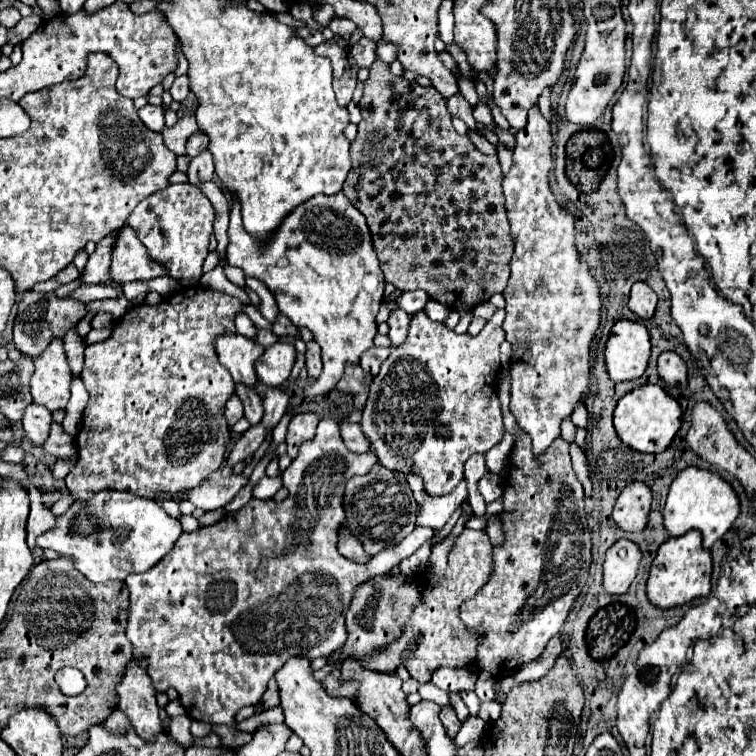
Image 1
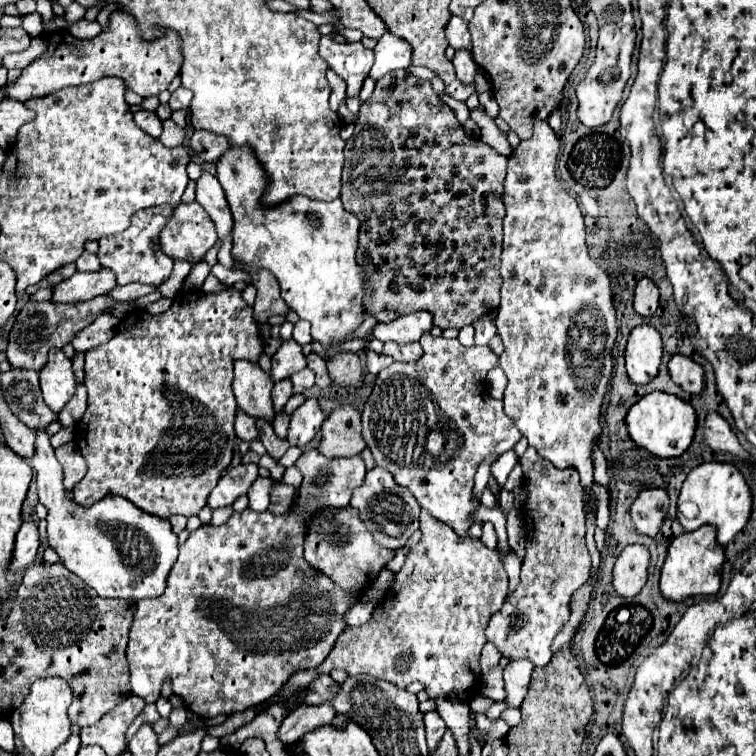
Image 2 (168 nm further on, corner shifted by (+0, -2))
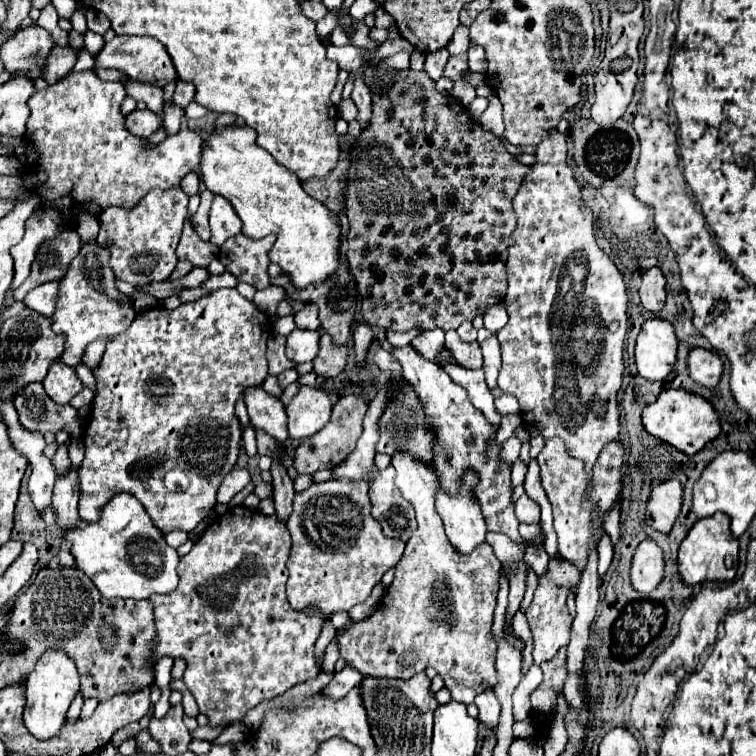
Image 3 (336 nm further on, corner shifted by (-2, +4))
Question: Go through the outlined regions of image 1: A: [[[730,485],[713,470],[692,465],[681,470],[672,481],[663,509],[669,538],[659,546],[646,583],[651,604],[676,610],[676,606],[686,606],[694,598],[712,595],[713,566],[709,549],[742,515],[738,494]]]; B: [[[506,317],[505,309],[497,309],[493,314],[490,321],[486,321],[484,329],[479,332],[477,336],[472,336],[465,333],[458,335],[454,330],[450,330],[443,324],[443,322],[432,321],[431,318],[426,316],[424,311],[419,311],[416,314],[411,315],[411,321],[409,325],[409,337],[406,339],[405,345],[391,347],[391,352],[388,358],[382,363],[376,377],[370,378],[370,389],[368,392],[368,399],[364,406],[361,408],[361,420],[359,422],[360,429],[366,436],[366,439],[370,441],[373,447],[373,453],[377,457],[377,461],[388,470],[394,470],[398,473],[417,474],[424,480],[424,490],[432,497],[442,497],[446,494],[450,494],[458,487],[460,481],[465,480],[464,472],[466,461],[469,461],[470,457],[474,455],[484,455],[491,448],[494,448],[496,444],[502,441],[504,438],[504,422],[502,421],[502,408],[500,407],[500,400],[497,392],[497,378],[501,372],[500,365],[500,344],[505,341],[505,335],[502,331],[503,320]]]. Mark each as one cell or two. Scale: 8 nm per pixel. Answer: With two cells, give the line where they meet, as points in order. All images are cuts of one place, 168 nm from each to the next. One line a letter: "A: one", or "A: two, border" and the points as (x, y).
A: two, border (669, 537), (682, 535), (689, 529), (696, 529), (701, 534), (702, 544), (708, 549)
B: one

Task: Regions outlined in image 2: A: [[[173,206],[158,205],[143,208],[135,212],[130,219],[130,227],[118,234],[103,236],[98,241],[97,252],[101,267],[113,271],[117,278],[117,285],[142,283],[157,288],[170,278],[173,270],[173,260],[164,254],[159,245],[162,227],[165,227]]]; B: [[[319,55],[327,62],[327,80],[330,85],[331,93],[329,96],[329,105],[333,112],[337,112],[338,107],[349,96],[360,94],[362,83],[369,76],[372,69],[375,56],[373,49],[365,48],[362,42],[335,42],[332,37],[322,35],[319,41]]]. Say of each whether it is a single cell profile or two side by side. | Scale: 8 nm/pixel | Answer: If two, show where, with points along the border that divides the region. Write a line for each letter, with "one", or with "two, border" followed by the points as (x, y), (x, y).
A: one
B: two, border (328, 70), (335, 71), (342, 78), (346, 84), (348, 96)

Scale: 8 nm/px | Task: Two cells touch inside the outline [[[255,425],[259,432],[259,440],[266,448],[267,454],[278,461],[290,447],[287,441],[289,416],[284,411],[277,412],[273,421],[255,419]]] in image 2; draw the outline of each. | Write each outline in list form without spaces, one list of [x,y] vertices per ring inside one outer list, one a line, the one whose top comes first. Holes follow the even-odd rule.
[[[284,411],[275,413],[272,421],[273,430],[280,441],[287,441],[287,429],[289,425],[289,416]]]
[[[255,419],[255,425],[257,425],[259,432],[259,440],[261,440],[264,448],[266,448],[267,454],[275,461],[278,461],[288,450],[290,443],[288,441],[280,441],[273,430],[272,421]]]

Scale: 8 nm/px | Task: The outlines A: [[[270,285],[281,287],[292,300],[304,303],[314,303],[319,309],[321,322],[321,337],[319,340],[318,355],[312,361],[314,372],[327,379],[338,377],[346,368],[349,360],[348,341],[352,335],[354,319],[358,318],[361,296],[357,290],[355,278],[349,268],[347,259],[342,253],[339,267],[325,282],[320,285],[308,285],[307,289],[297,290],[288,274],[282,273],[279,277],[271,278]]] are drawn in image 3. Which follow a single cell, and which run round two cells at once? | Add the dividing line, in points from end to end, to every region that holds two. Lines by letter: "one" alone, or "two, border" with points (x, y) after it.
A: two, border (322, 331), (324, 330), (336, 345), (346, 345)

